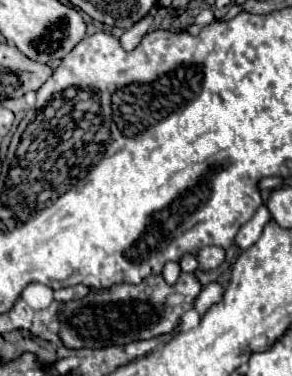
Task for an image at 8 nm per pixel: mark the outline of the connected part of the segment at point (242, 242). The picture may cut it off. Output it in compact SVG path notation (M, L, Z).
M261 205L261 207L257 209L257 213L255 213L245 225L241 225L239 233L235 235L235 245L239 245L241 249L249 249L249 247L261 237L263 227L267 225L269 219L271 219L269 211Z

